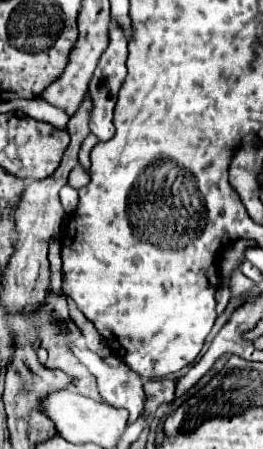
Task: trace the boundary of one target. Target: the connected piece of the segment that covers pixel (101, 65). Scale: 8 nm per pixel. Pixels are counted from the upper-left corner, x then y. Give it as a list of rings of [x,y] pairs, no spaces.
[[[116,23],[110,25],[110,45],[108,49],[102,53],[100,61],[98,61],[98,67],[94,71],[94,77],[90,81],[90,95],[92,95],[92,101],[94,101],[94,107],[92,107],[92,119],[90,119],[90,129],[92,133],[100,139],[100,141],[106,141],[114,135],[114,125],[112,125],[112,111],[114,111],[114,103],[116,103],[116,95],[118,95],[118,89],[126,77],[126,55],[128,55],[128,41],[122,33],[122,29],[118,29]]]

